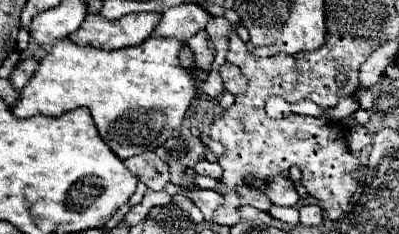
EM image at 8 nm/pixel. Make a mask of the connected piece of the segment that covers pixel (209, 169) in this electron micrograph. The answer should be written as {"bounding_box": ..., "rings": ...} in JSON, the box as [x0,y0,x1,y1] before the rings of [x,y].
{"bounding_box":[195,159,223,179],"rings":[[[207,159],[199,161],[199,163],[195,165],[195,171],[197,171],[199,175],[207,175],[207,177],[215,177],[215,179],[219,179],[221,173],[223,173],[223,169],[221,169],[219,163],[209,163]]]}

